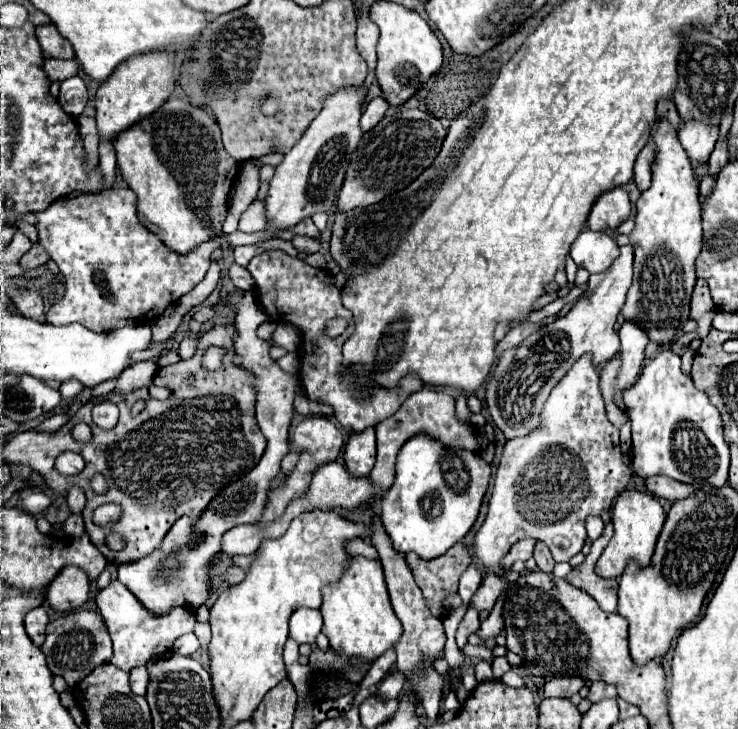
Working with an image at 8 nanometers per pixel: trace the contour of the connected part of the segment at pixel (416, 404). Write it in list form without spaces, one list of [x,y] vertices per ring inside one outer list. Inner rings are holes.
[[[422,388],[418,392],[414,392],[412,396],[408,396],[408,400],[400,406],[400,410],[396,414],[392,414],[390,418],[382,420],[376,426],[376,438],[378,438],[378,458],[376,458],[376,466],[372,468],[372,472],[368,474],[376,484],[380,484],[384,490],[388,490],[394,482],[394,472],[396,472],[396,456],[400,452],[400,448],[414,436],[418,434],[428,434],[432,440],[444,444],[444,446],[452,446],[458,444],[460,448],[466,448],[468,452],[478,452],[480,444],[478,438],[472,430],[470,424],[462,424],[456,418],[454,412],[454,398],[448,392],[434,392],[430,388]]]

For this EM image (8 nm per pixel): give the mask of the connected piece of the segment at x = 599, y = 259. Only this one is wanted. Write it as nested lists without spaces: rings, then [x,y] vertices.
[[[584,230],[572,242],[570,256],[578,268],[596,274],[604,272],[618,258],[618,244],[606,232]]]

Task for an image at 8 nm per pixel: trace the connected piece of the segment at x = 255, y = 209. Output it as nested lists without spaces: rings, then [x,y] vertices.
[[[254,200],[248,210],[240,216],[240,224],[238,224],[238,230],[242,232],[258,232],[262,230],[266,224],[264,220],[264,202],[260,200]]]

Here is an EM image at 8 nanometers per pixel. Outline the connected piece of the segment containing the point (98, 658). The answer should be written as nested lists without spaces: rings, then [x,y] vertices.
[[[80,610],[80,612],[66,614],[48,622],[46,640],[40,648],[46,656],[50,672],[60,674],[68,682],[70,688],[74,688],[80,680],[84,680],[96,666],[110,662],[112,658],[110,634],[106,630],[102,616],[94,610]]]

